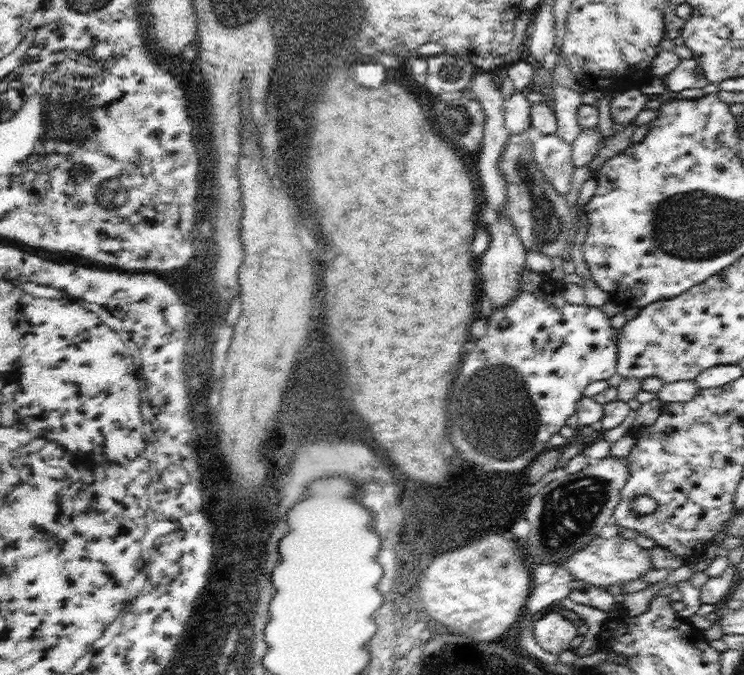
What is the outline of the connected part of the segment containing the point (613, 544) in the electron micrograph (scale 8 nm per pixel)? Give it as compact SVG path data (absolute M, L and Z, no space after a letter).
M599 534L587 542L581 550L573 552L573 556L569 556L561 566L567 568L567 572L581 582L587 582L589 586L609 586L609 584L625 584L629 580L637 580L641 576L641 572L649 570L649 550L639 548L633 540L615 536L615 538L599 538Z

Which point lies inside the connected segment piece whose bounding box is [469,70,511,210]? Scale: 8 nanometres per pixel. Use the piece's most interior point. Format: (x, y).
(495, 133)

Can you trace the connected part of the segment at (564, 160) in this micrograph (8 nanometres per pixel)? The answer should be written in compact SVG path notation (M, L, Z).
M543 134L533 144L533 160L551 182L551 186L565 196L569 192L569 182L573 176L571 146L555 134Z

